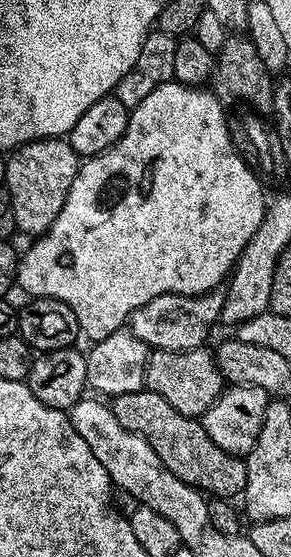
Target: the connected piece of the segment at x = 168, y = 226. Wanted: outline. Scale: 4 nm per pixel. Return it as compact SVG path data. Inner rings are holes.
M168 80L162 85L158 85L152 91L148 91L148 95L144 95L144 99L140 99L140 103L135 109L130 110L130 118L126 124L126 130L124 135L120 135L120 139L112 147L108 147L103 153L98 153L94 157L87 157L78 166L78 174L72 179L70 184L70 190L66 192L66 198L64 199L61 207L58 208L58 212L55 215L54 221L51 221L49 229L45 233L41 234L30 246L26 249L26 254L21 254L20 260L16 265L16 285L26 292L26 295L30 297L51 297L52 299L60 299L64 303L68 303L68 307L72 307L72 312L76 315L76 323L78 324L79 334L83 338L87 337L87 342L93 343L99 341L100 339L108 339L108 335L112 335L115 330L121 328L126 322L129 322L131 315L137 311L140 307L147 305L152 299L156 299L156 295L166 292L195 292L201 285L206 285L209 283L213 277L218 277L221 275L222 271L227 267L227 269L241 256L241 250L245 247L247 242L251 240L254 233L261 228L262 221L265 220L265 215L268 211L268 197L267 194L262 194L262 189L264 189L263 182L259 181L258 176L255 175L250 168L240 159L238 153L234 152L234 148L230 143L230 136L228 133L228 127L226 126L226 118L228 116L227 110L222 110L222 105L217 101L219 98L215 96L213 92L205 93L207 90L202 87L191 87L188 85L181 85L180 82L176 80Z

